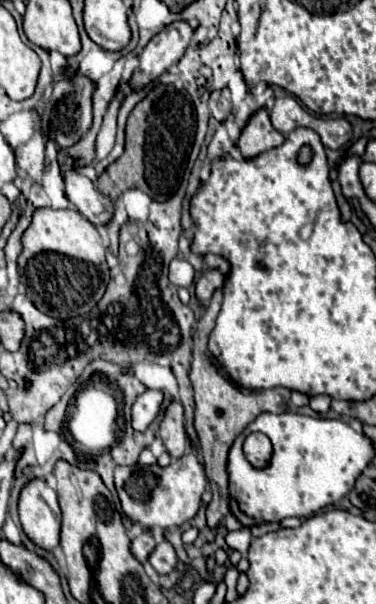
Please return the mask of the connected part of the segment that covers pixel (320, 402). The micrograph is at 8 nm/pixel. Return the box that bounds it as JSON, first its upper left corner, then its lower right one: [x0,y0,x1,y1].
[310,394,330,414]

